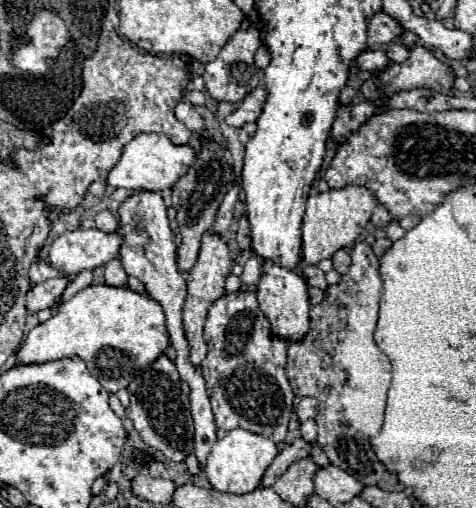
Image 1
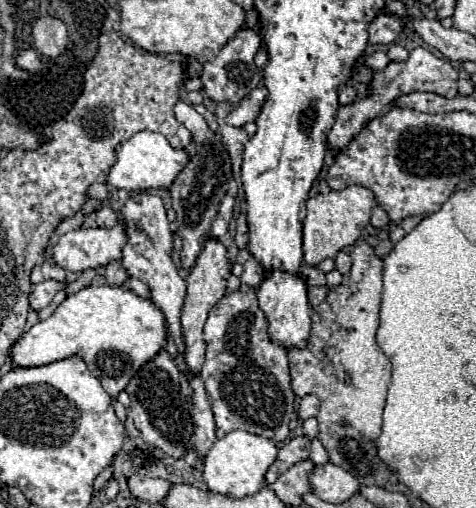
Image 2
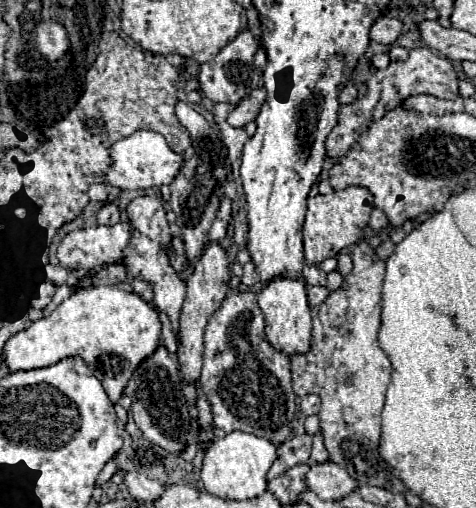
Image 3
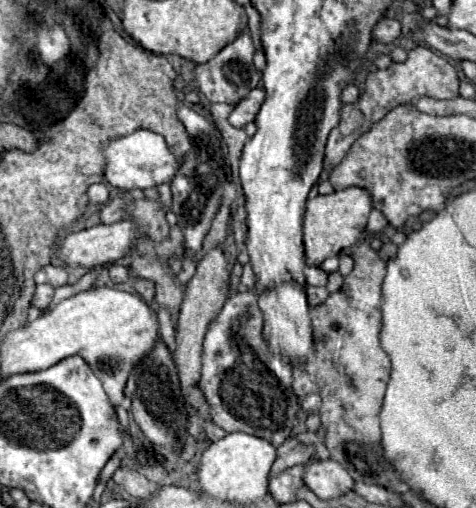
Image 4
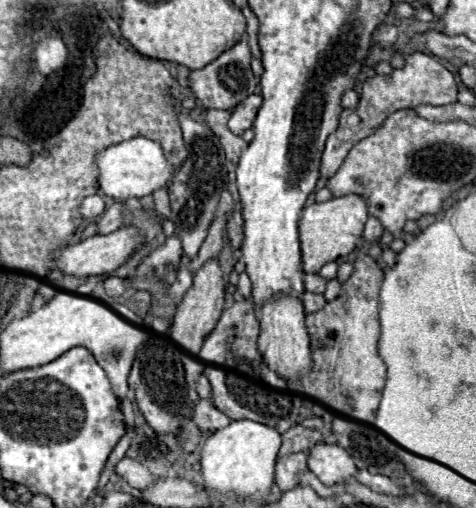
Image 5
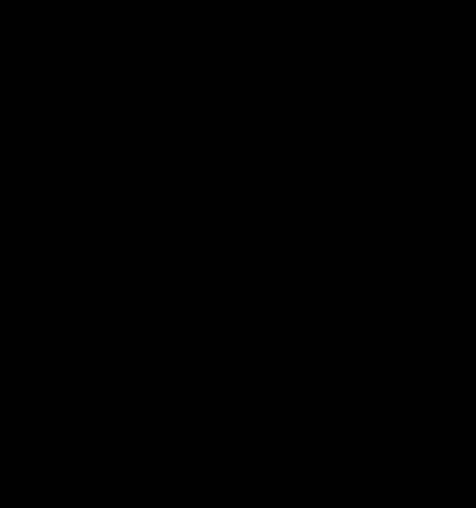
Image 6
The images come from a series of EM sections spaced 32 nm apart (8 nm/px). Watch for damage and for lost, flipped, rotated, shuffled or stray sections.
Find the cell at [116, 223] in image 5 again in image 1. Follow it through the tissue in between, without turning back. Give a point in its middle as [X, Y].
[106, 220]

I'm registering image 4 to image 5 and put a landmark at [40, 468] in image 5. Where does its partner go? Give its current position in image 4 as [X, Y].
[37, 474]

